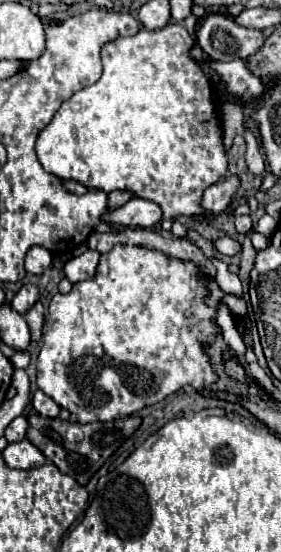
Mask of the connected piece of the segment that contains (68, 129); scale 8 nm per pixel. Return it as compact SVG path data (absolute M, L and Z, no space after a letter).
M166 24L160 30L140 30L136 36L116 38L112 42L106 42L102 46L102 52L100 52L102 66L104 66L104 72L102 72L100 80L92 86L82 88L72 98L68 98L60 106L60 110L54 114L50 124L36 138L36 156L38 156L38 162L44 166L44 170L54 174L60 180L74 180L74 182L80 182L88 188L104 190L106 194L112 192L112 190L130 190L140 198L146 198L146 200L152 200L152 202L160 204L160 208L164 212L164 218L178 218L182 214L184 216L204 214L204 208L200 206L204 190L224 178L224 174L228 170L228 158L226 158L224 146L222 146L222 128L220 128L220 122L218 122L218 116L216 116L216 110L214 110L210 82L204 76L204 72L200 70L200 64L188 56L188 50L192 46L194 46L194 38L188 34L188 30L182 24Z

